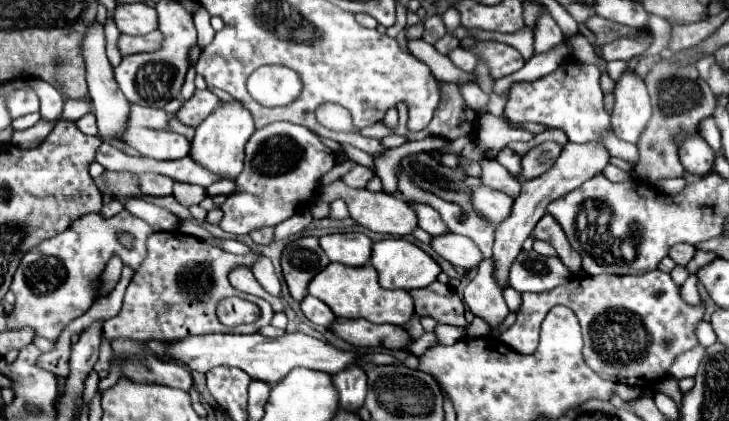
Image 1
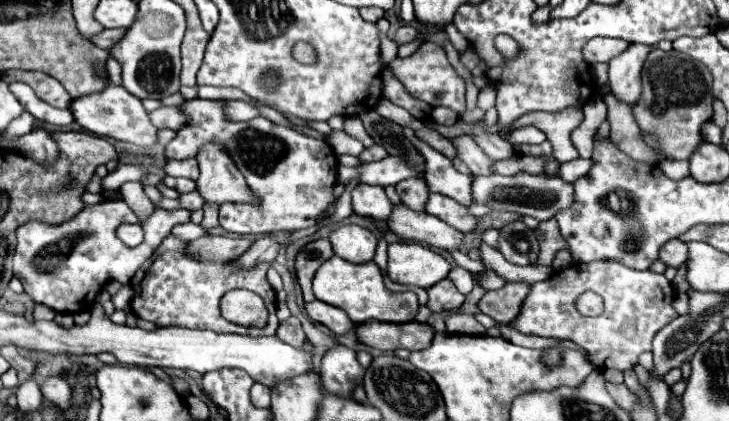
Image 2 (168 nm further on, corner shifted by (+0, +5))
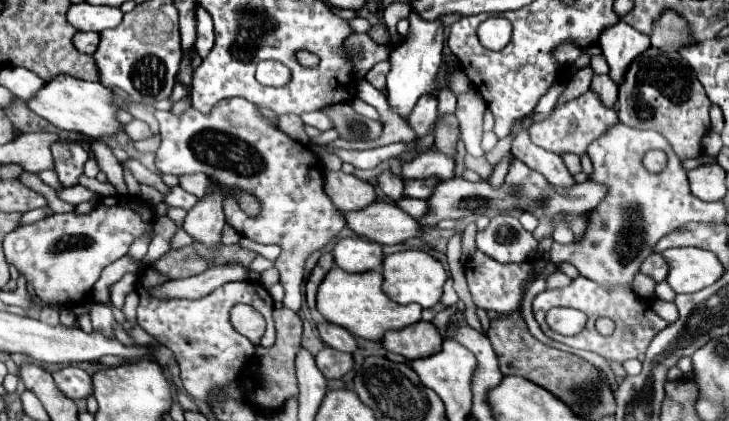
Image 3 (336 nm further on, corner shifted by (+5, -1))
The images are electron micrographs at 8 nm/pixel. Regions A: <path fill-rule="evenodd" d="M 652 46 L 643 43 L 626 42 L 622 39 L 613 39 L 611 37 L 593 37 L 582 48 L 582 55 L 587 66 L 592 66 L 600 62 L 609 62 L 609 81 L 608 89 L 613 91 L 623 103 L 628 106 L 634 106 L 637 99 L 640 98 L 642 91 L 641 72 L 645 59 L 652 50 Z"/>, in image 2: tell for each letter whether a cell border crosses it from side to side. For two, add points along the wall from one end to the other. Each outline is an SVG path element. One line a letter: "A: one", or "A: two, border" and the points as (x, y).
A: two, border (629, 42), (624, 50), (616, 54), (609, 62)

